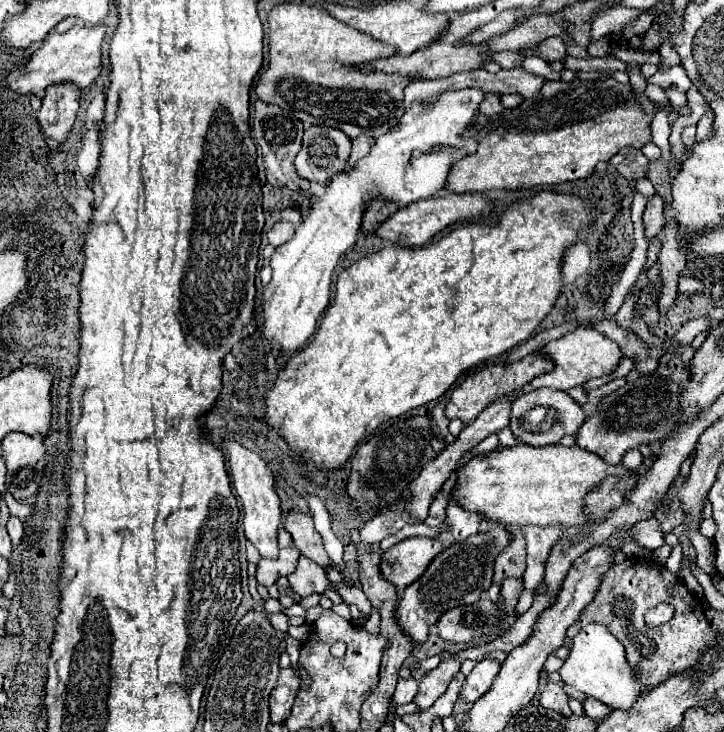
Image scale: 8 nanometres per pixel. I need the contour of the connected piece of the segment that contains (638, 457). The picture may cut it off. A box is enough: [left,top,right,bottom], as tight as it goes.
[622,450,642,470]

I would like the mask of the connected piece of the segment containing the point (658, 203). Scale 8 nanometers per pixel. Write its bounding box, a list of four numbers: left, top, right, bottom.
[644,194,666,238]

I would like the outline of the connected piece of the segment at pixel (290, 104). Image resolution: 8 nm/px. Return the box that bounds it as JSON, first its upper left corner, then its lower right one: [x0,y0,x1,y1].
[256,4,412,138]

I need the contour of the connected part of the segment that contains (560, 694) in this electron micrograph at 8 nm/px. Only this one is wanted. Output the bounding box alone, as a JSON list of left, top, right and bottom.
[540,682,572,716]

